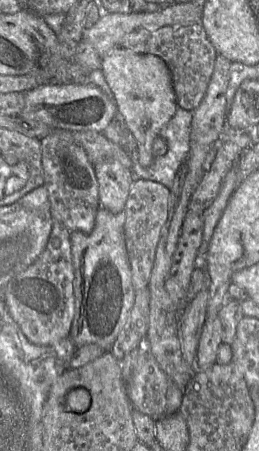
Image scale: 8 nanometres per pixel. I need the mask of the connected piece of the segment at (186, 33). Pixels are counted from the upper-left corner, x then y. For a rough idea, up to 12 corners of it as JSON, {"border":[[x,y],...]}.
{"border":[[202,23],[138,29],[119,47],[162,58],[177,105],[199,106],[218,55]]}

